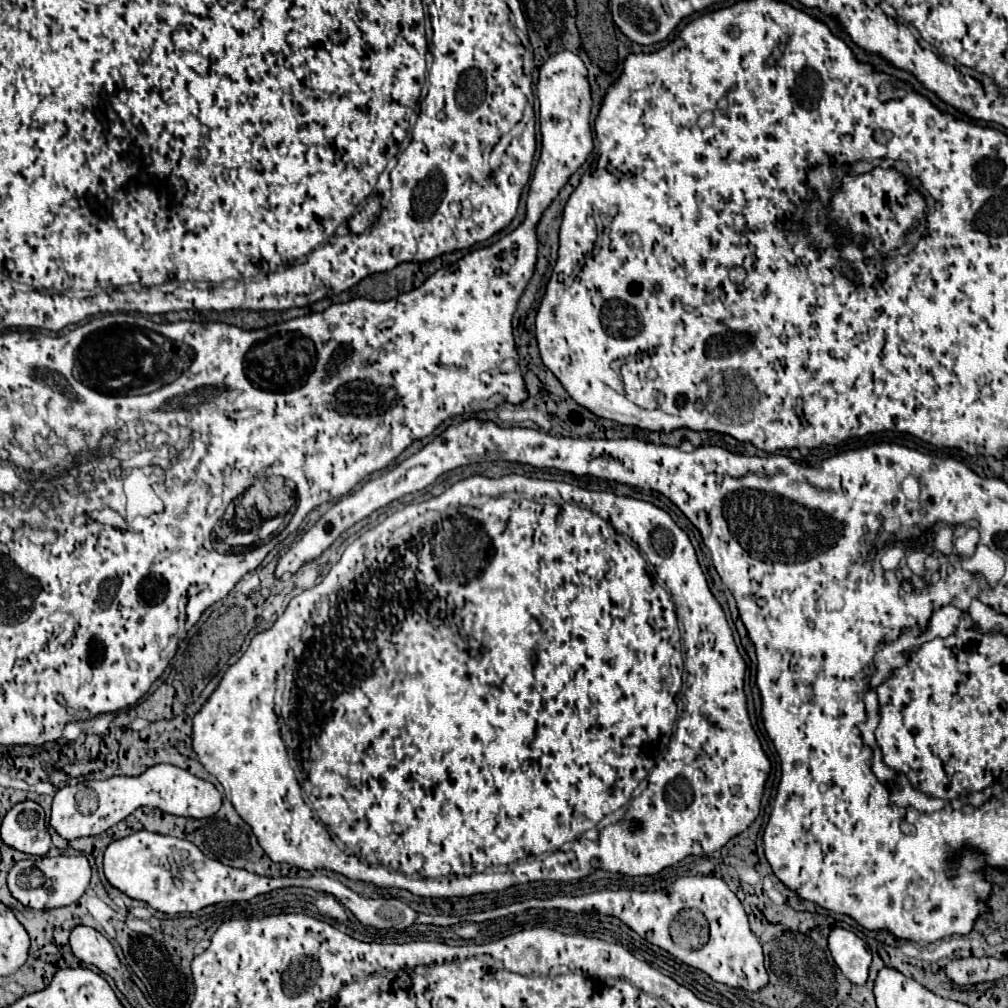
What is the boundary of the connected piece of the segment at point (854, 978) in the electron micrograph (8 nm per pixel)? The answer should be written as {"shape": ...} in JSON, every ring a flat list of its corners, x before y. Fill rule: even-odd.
{"shape":[[836,927,828,937,828,947,840,971,852,983,864,985,872,963,872,953,868,951,866,943,860,937,856,937,852,931]]}

